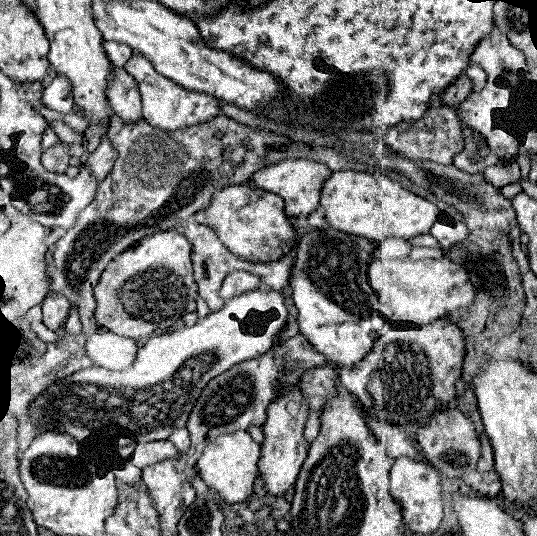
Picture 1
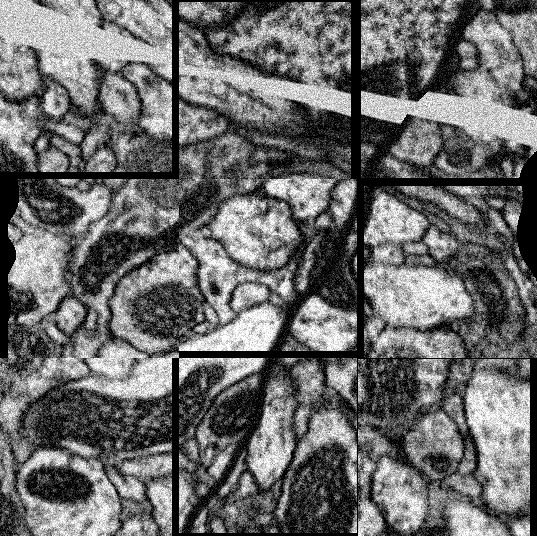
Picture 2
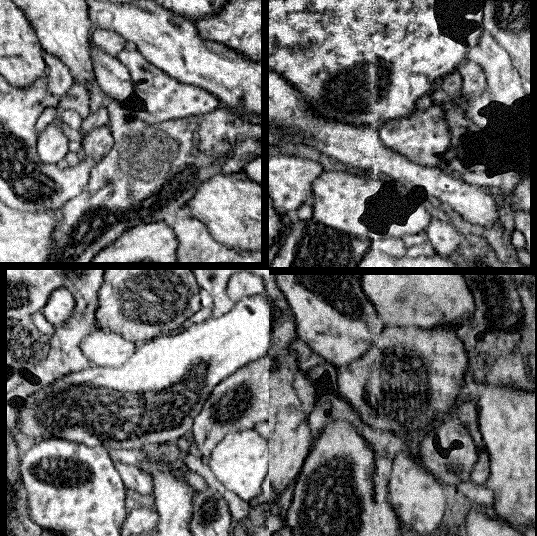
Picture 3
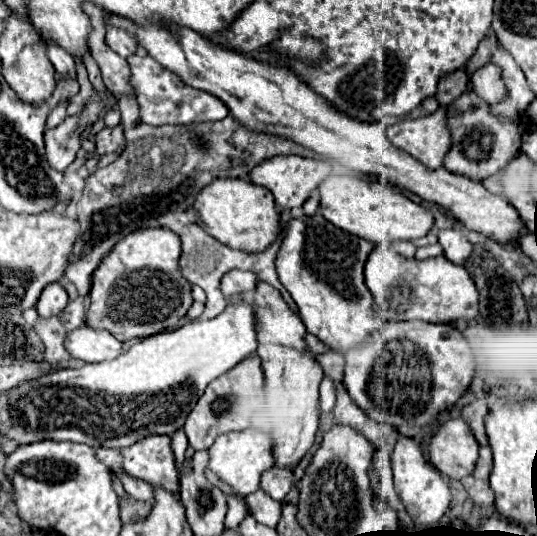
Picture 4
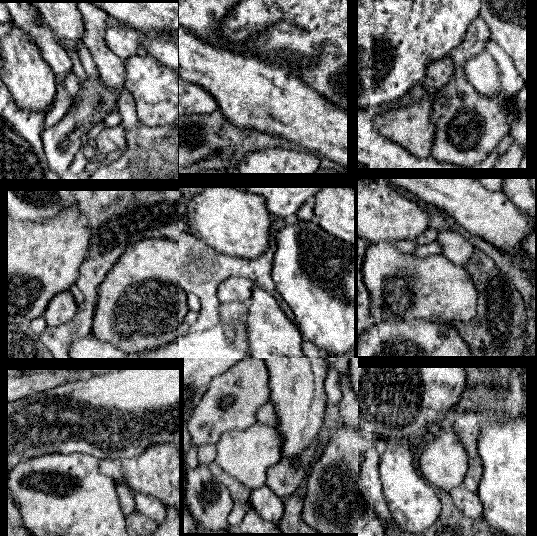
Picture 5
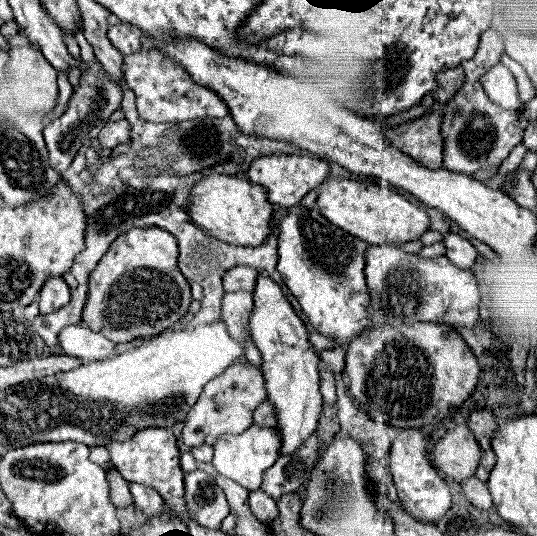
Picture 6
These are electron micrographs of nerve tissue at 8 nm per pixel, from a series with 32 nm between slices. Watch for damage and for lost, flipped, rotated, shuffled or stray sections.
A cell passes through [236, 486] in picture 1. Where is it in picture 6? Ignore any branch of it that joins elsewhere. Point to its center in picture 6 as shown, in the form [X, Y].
[244, 457]

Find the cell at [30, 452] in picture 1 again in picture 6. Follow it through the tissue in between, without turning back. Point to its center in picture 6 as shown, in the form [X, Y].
[53, 487]

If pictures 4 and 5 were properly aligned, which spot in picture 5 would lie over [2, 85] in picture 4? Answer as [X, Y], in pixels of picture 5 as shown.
[0, 87]

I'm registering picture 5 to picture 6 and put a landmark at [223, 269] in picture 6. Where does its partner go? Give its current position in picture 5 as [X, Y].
[219, 278]

